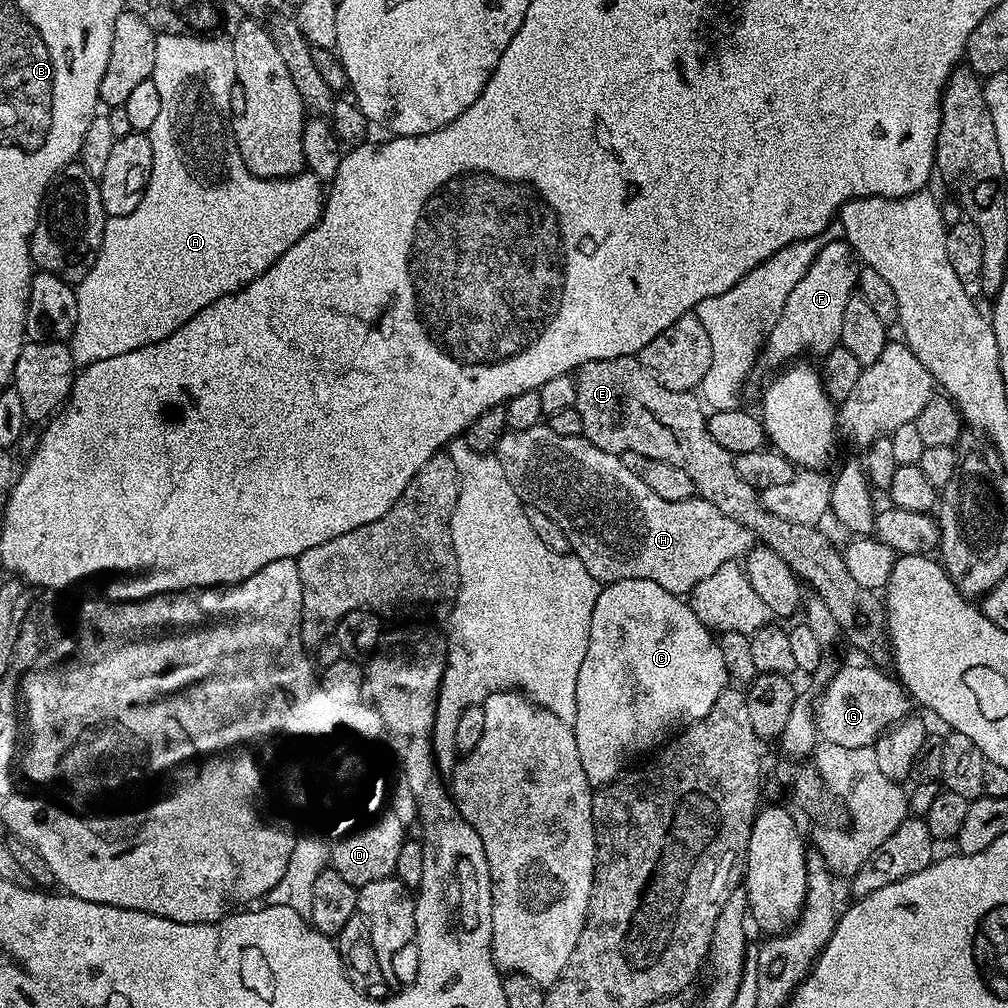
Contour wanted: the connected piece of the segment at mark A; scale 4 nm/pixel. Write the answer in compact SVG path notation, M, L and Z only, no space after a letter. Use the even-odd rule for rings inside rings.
M160 34L156 37L156 49L154 50L154 70L152 81L158 86L158 94L162 98L162 107L158 113L158 119L154 126L150 126L147 135L150 138L150 150L154 150L154 162L150 170L150 182L148 191L142 194L142 202L130 210L130 214L121 216L110 216L105 219L104 233L102 234L102 246L96 255L94 266L75 285L76 297L78 298L78 322L72 332L70 347L72 359L77 365L93 364L102 358L114 358L116 354L130 354L130 350L138 350L142 346L150 346L178 330L194 314L198 314L210 302L218 298L230 295L250 282L258 278L266 270L312 229L320 221L320 213L324 210L323 201L317 200L316 191L322 188L322 181L313 172L297 172L295 176L285 176L278 180L267 180L248 169L242 162L240 147L236 145L236 137L232 135L232 118L234 115L234 89L236 83L236 58L232 55L232 46L227 39L208 40L204 34L185 34L175 36L174 34Z

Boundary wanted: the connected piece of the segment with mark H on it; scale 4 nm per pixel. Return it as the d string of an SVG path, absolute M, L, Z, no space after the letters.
M537 426L518 430L508 430L497 442L495 455L500 457L502 470L506 470L506 478L510 486L524 501L525 505L542 510L562 530L568 533L571 555L577 556L594 574L601 585L613 584L626 578L646 578L650 582L658 582L662 590L670 590L674 595L683 597L691 593L702 578L707 578L731 560L739 561L753 547L754 537L742 522L734 522L734 518L726 518L718 506L710 506L710 502L693 498L682 502L666 502L650 490L650 486L626 470L618 456L606 450L598 450L585 440L583 436L562 438L562 434L554 434L546 426Z

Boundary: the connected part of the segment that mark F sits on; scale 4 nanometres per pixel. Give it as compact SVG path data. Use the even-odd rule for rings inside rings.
M837 238L829 244L828 241L821 243L810 270L806 270L798 286L790 290L790 298L786 298L786 306L782 306L778 322L768 331L762 349L762 364L764 360L766 367L779 369L791 365L797 358L807 357L804 356L807 352L813 352L816 358L820 358L837 347L840 344L846 302L850 302L857 291L857 275L858 260L848 241Z

